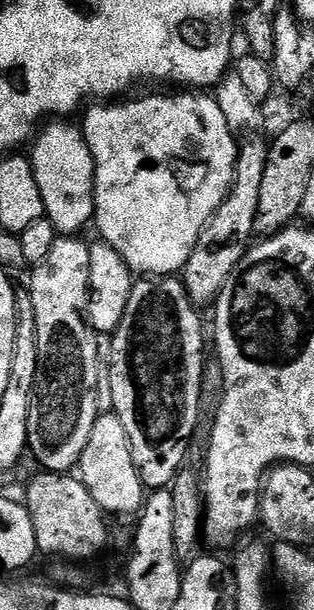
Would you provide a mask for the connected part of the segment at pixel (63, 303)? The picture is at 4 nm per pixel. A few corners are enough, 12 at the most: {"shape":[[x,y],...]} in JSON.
{"shape":[[59,236],[28,282],[29,456],[70,473],[98,409],[90,245]]}

